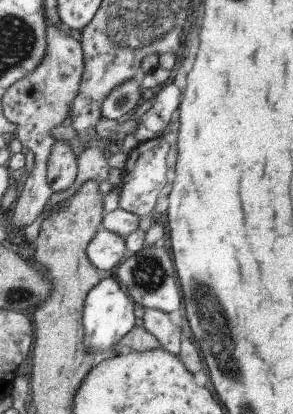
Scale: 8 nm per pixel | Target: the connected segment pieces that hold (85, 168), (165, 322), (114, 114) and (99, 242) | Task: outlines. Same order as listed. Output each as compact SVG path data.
M99 146L84 149L76 159L76 177L73 184L63 192L57 194L52 193L47 199L47 202L45 202L45 206L43 206L43 208L52 206L56 202L59 203L59 201L69 197L84 181L86 182L91 180L97 185L106 181L109 170L110 168L107 165L105 156L103 156L103 152L101 152L101 148L99 148Z
M145 309L142 319L142 328L157 340L163 351L171 355L179 353L181 332L170 322L167 313L156 309Z
M137 78L126 81L115 88L102 103L100 112L105 119L116 120L120 116L136 109L140 100L141 88Z
M104 228L91 238L86 247L86 256L91 265L96 270L105 270L105 272L113 271L120 264L125 252L123 238Z

